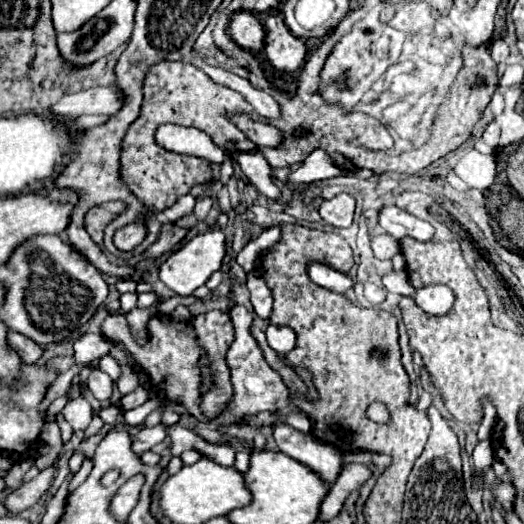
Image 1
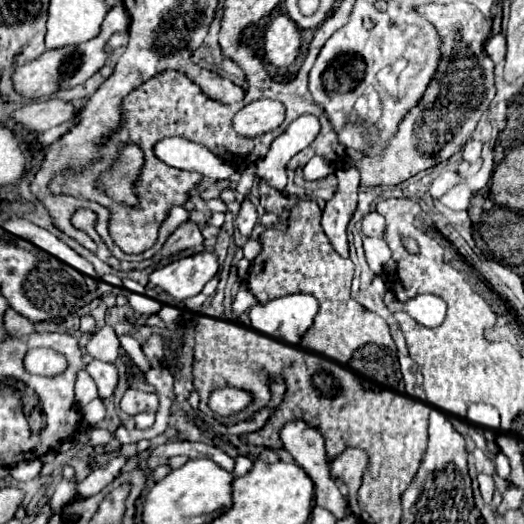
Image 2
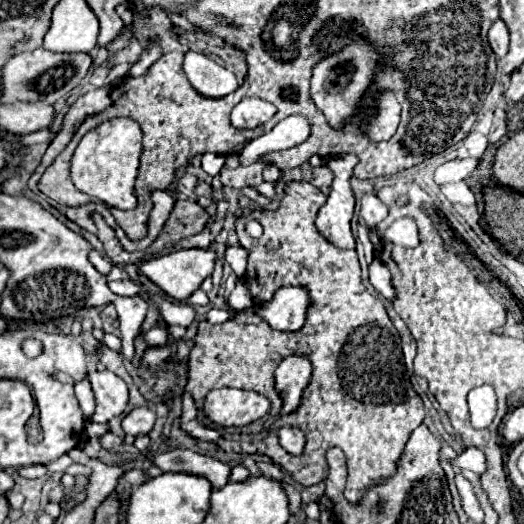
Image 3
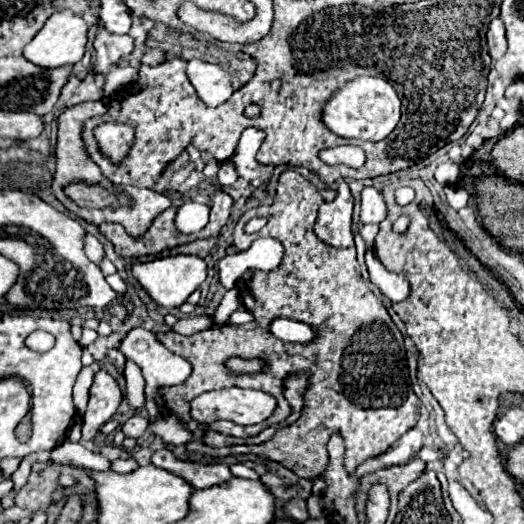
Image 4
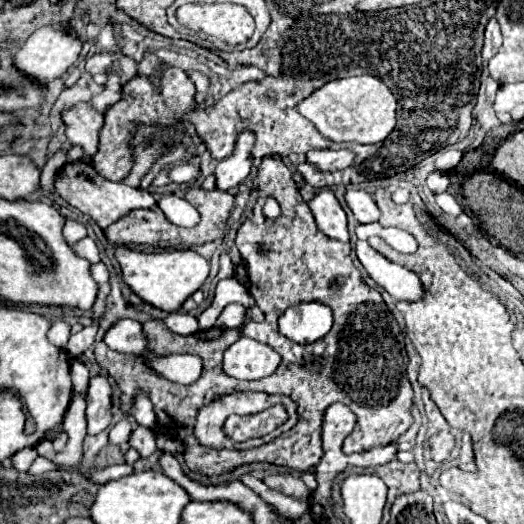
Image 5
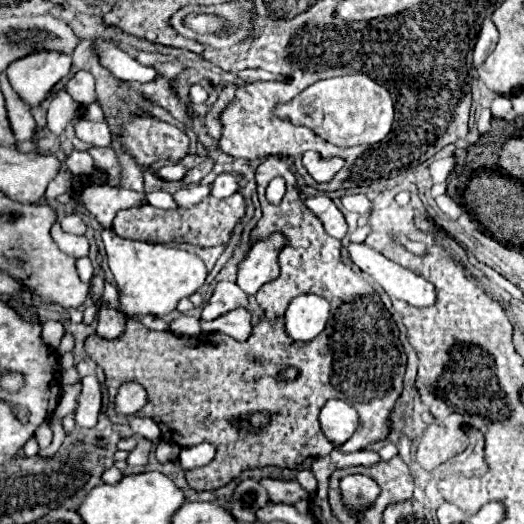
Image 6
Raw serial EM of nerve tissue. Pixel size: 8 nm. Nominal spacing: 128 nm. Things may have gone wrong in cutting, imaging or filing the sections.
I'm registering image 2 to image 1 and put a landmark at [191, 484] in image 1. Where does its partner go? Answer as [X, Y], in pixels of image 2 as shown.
[192, 487]

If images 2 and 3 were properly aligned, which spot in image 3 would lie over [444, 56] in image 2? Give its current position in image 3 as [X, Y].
[444, 49]

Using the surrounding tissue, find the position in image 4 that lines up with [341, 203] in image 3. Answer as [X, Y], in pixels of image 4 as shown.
[343, 203]

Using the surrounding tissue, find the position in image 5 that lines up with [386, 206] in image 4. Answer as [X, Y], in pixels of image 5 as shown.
[384, 208]

